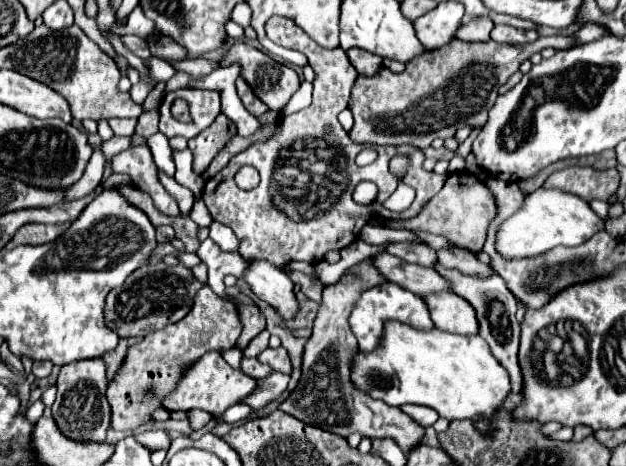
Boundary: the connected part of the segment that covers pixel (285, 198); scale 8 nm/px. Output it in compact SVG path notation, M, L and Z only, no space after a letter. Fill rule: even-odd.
M271 17L267 21L267 35L273 37L273 41L277 45L283 45L283 47L289 47L289 49L297 49L301 53L307 55L309 59L309 65L313 67L315 71L315 89L313 89L313 103L303 109L303 111L297 111L293 115L287 115L281 119L281 131L271 137L269 141L265 143L253 143L249 145L245 151L237 153L229 165L225 169L221 169L213 179L207 181L205 189L203 189L203 201L213 217L213 221L219 221L227 227L233 229L233 233L237 235L239 239L239 253L251 261L251 259L267 259L269 263L275 263L277 267L283 267L287 261L307 261L307 263L319 263L327 251L341 251L343 247L351 245L361 227L371 219L371 217L383 217L383 219L411 219L415 217L421 207L433 197L439 193L439 189L443 187L445 183L445 175L437 175L437 173L429 173L423 169L423 161L425 161L425 155L419 147L409 147L409 145L403 145L403 147L383 147L383 145L359 145L359 143L353 143L349 139L349 133L341 127L337 115L347 109L347 103L349 103L349 97L351 97L351 87L355 85L355 79L357 79L357 71L355 67L349 63L345 51L341 47L337 49L323 49L319 47L315 41L311 41L303 31L299 31L299 27L295 23L291 23L289 19L285 17ZM325 125L331 125L333 131L331 133L323 133L323 127ZM363 149L375 149L379 153L379 157L367 165L367 167L357 167L355 165L355 157L359 151ZM399 149L405 149L409 151L411 155L411 169L409 169L409 177L405 179L413 189L415 189L415 201L411 203L409 209L401 211L401 213L395 213L395 211L389 211L387 207L383 207L383 203L393 195L393 191L397 189L399 185L399 179L389 171L389 159L395 155L395 151ZM243 165L251 165L259 171L261 175L261 183L251 189L251 191L245 191L245 189L239 189L237 183L235 183L235 173L243 167ZM309 169L329 169L329 181L325 179L325 187L323 183L317 185L315 183L315 175L309 171ZM361 181L371 181L379 187L379 193L377 193L377 199L371 203L371 205L359 205L353 201L353 189L361 183Z

